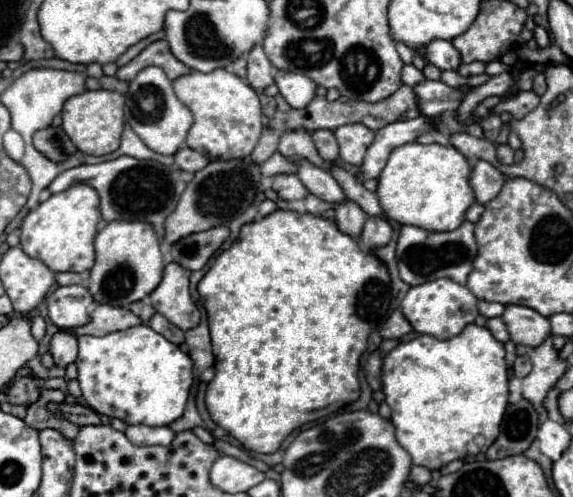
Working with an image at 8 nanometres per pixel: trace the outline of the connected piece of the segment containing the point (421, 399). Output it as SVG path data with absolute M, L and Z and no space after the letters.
M471 323L451 339L441 341L431 335L419 335L411 341L399 343L391 353L385 355L381 379L385 401L393 411L391 421L397 431L397 441L411 455L413 465L423 465L431 471L441 469L467 453L485 453L499 435L499 425L509 399L509 377L503 343L499 343L487 327L477 327Z

